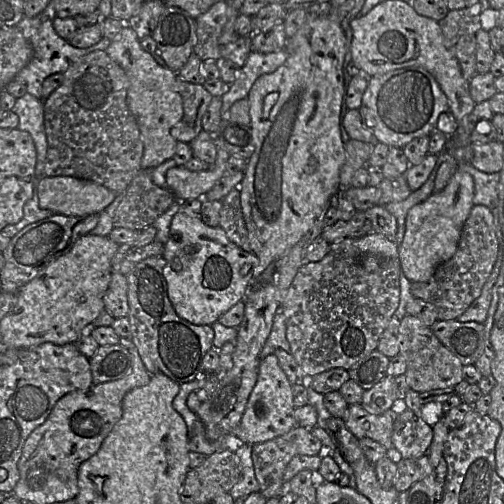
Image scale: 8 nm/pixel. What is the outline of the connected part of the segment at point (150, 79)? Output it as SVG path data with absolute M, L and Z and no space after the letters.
M124 24L105 51L123 68L129 79L127 106L137 121L143 142L141 169L153 169L173 158L176 151L177 140L171 131L183 116L182 97L175 86L176 73L160 66L154 57L145 51L136 32L127 24Z

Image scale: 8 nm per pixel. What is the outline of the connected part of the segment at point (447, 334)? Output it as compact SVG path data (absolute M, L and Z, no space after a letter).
M438 320L430 326L439 341L463 364L475 364L485 348L485 327L475 321Z

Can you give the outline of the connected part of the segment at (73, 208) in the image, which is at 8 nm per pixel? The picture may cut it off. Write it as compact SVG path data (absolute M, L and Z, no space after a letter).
M50 176L38 184L40 208L65 216L101 213L116 193L100 184L70 176Z

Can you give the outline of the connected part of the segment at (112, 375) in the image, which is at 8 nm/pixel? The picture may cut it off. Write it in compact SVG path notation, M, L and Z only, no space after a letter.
M120 343L98 347L90 359L94 384L115 381L125 377L132 367L132 355Z

